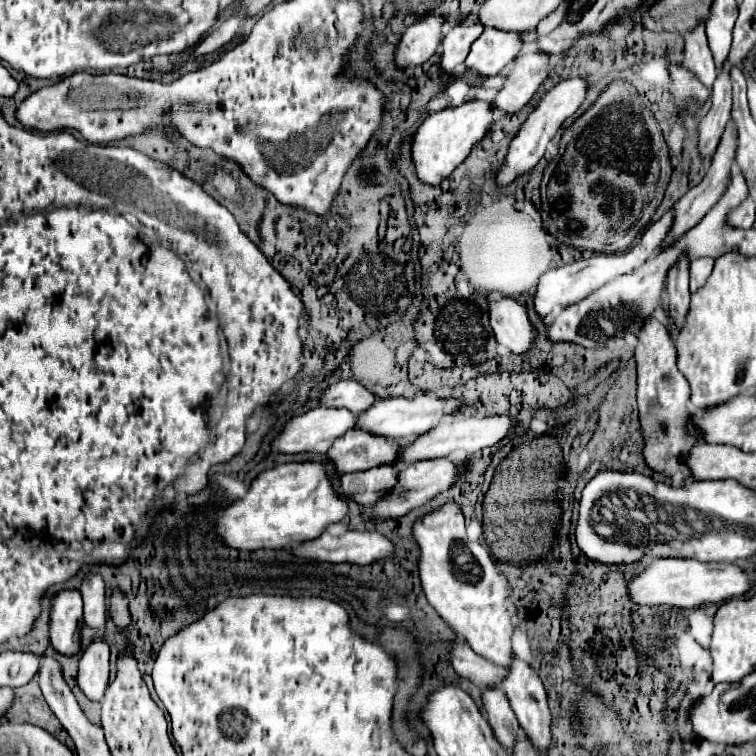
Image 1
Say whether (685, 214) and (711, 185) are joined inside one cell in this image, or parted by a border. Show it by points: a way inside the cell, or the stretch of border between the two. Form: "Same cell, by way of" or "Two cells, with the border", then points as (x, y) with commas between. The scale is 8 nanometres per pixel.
Same cell, by way of (687, 217)

